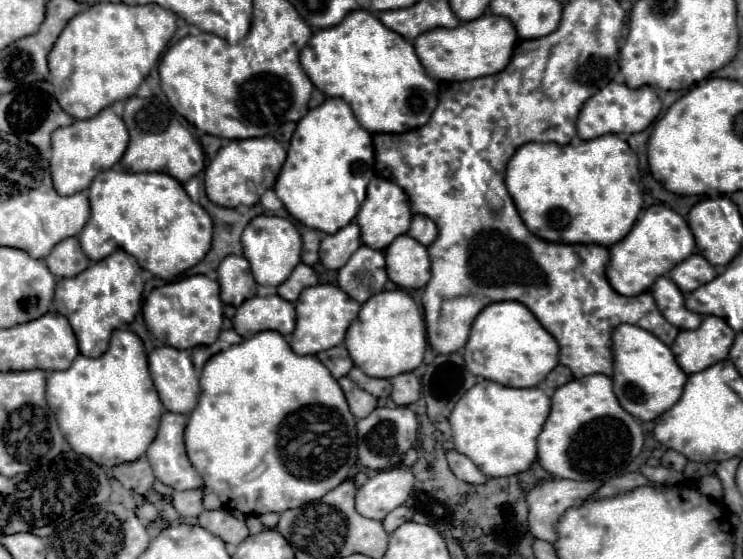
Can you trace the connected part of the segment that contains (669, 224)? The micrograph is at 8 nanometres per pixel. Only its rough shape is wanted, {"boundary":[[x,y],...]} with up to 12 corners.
{"boundary":[[650,206],[610,246],[608,280],[648,292],[694,252],[686,220]]}

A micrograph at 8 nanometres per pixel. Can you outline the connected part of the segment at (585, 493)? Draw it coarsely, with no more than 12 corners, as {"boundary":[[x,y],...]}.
{"boundary":[[540,480],[526,492],[530,532],[556,542],[556,520],[600,482]]}

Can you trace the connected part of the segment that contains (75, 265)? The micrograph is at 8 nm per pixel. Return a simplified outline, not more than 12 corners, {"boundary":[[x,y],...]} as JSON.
{"boundary":[[78,238],[56,244],[44,262],[60,278],[90,264]]}

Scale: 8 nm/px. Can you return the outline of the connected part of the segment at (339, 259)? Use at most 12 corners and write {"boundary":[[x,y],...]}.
{"boundary":[[350,222],[320,244],[320,262],[340,270],[362,246],[360,226]]}

